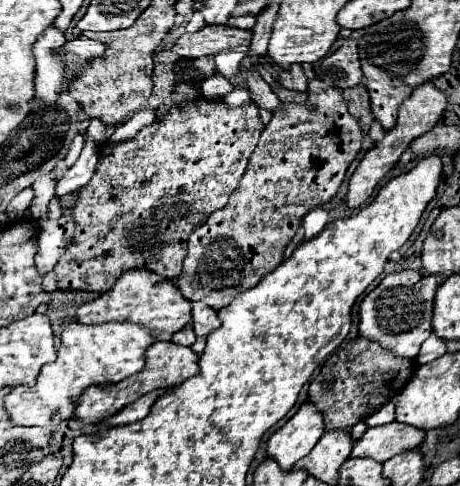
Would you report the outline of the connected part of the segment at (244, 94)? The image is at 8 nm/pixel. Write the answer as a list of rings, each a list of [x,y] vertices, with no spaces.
[[[235,87],[223,101],[228,107],[241,107],[241,105],[249,103],[251,97],[249,97],[249,91],[245,87]]]

